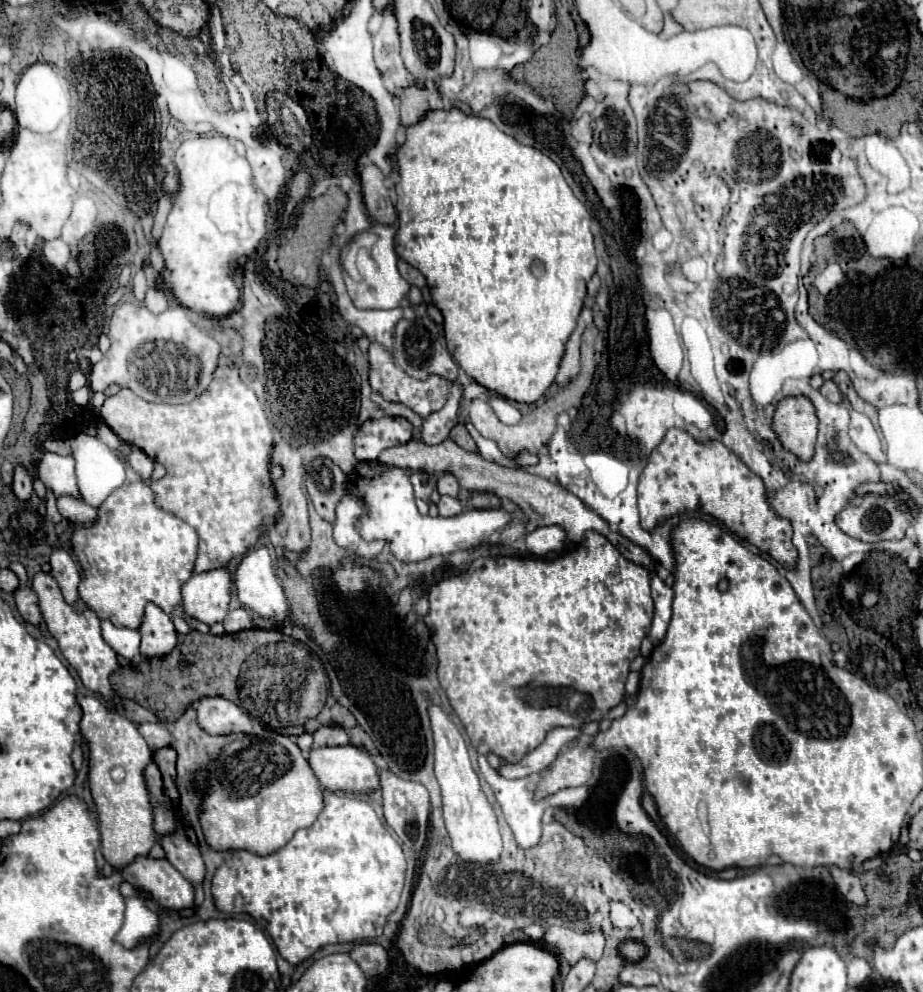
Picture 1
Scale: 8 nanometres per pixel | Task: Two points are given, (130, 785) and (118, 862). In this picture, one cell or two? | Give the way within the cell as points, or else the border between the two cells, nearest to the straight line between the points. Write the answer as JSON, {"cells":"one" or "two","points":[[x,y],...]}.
{"cells":"one","points":[[118,824]]}

